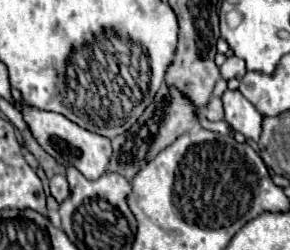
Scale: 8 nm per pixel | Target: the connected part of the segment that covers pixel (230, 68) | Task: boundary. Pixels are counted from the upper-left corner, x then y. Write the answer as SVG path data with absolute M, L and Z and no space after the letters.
M228 57L226 59L226 63L220 67L220 73L222 73L222 77L228 81L228 79L232 79L232 77L236 77L236 79L242 79L244 77L244 73L246 73L246 63L242 61L242 59L238 59L238 57Z

